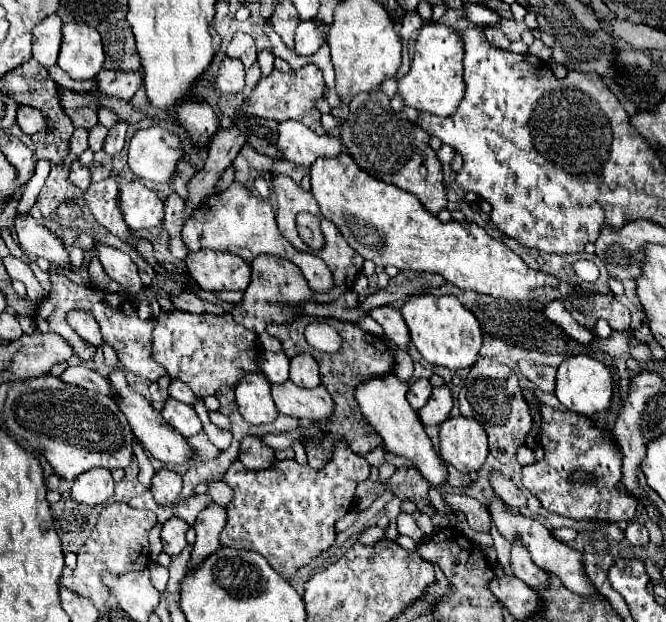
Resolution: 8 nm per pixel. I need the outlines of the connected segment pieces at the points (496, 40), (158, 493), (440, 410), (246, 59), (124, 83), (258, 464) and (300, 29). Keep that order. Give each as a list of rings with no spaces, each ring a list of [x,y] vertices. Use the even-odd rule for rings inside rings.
[[[487,26],[485,28],[485,36],[493,46],[499,46],[501,50],[507,50],[511,46],[511,40],[497,28],[497,26]]]
[[[161,470],[151,480],[151,492],[157,504],[173,506],[181,494],[181,476],[169,470]]]
[[[441,386],[441,388],[433,388],[429,402],[417,414],[425,426],[431,426],[445,422],[449,418],[451,408],[453,408],[451,390],[447,386]]]
[[[235,32],[231,44],[227,46],[227,56],[239,58],[245,68],[251,68],[251,64],[257,60],[257,50],[255,50],[253,38],[245,32]]]
[[[101,70],[95,80],[101,94],[109,98],[119,98],[119,100],[131,100],[143,82],[143,72]]]
[[[249,436],[241,442],[239,462],[243,462],[243,466],[247,466],[247,470],[271,468],[275,464],[275,452],[271,448],[267,448],[265,444],[261,444],[259,438]]]
[[[301,22],[295,30],[295,54],[297,56],[311,56],[325,44],[325,38],[317,30],[315,22]]]

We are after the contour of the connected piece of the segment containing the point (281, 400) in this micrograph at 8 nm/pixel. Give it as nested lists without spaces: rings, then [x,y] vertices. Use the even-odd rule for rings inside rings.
[[[287,380],[279,386],[271,384],[271,396],[281,414],[293,416],[297,420],[317,422],[333,412],[333,400],[323,386],[307,390]]]

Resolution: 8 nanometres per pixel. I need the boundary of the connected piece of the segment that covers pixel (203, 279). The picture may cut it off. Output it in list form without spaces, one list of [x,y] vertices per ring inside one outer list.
[[[199,250],[187,254],[185,262],[199,288],[209,292],[245,290],[251,280],[251,266],[235,254]]]

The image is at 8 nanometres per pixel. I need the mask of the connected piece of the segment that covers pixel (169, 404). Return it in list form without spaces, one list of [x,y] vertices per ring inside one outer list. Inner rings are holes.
[[[169,398],[165,402],[165,408],[161,410],[161,416],[165,418],[165,422],[169,426],[179,430],[179,434],[183,434],[183,438],[191,438],[201,432],[201,422],[199,422],[193,406],[187,406],[183,402]]]

